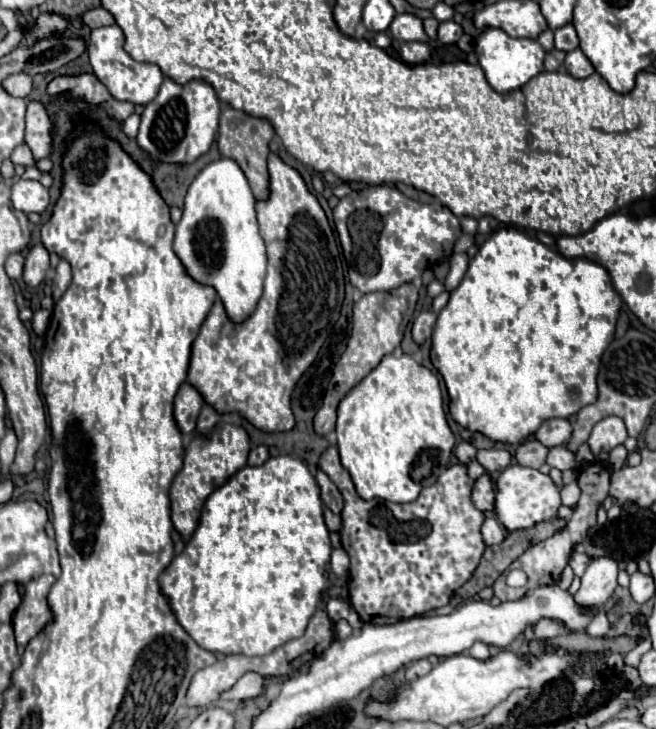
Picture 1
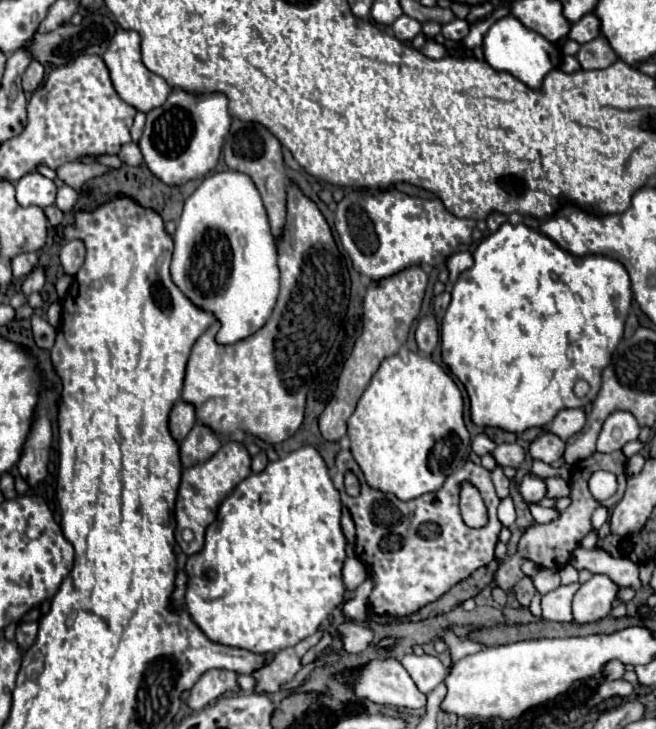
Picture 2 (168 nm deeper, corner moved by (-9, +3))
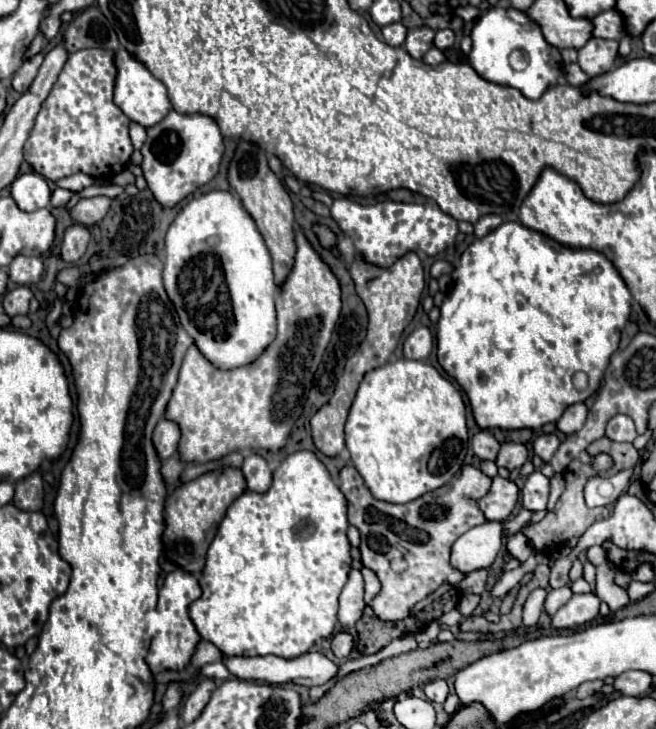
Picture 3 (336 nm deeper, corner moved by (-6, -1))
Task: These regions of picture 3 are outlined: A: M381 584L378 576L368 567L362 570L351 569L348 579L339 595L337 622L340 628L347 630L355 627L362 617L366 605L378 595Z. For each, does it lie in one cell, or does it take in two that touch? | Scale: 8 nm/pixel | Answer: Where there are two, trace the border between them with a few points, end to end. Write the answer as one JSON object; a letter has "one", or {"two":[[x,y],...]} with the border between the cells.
{"A":{"two":[[361,571],[363,584],[362,598],[367,604]]}}

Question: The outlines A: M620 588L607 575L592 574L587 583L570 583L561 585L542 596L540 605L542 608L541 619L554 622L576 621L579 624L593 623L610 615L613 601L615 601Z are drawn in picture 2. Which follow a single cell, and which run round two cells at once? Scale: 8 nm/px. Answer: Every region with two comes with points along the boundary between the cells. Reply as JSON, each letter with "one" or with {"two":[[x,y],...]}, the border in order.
{"A":{"two":[[580,584],[571,601],[571,611],[574,619]]}}

